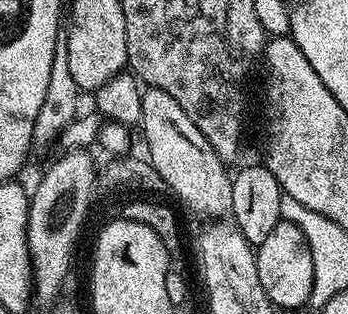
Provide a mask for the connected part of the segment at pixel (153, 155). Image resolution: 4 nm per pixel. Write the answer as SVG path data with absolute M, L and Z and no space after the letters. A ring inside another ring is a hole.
M146 87L141 93L142 116L139 130L145 135L147 160L163 178L166 189L174 192L191 211L205 218L225 218L231 213L233 178L226 161L211 150L211 142L199 134L199 126L179 110L179 102L167 90Z

